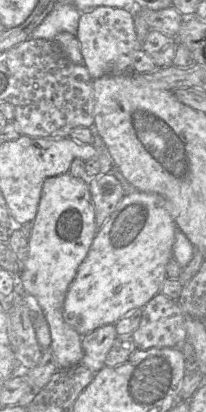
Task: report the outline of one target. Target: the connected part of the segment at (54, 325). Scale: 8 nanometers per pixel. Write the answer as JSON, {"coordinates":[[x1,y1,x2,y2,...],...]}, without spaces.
{"coordinates":[[68,172,46,178,42,186,37,215,33,221,31,237,28,240,28,256,16,278,17,287,33,301,49,325,51,344,48,349,54,357,57,369,76,366,81,363,83,357,82,336,66,322,63,305,69,286,76,276,79,265,87,256,97,232,95,209,89,192,88,180,73,177]]}

